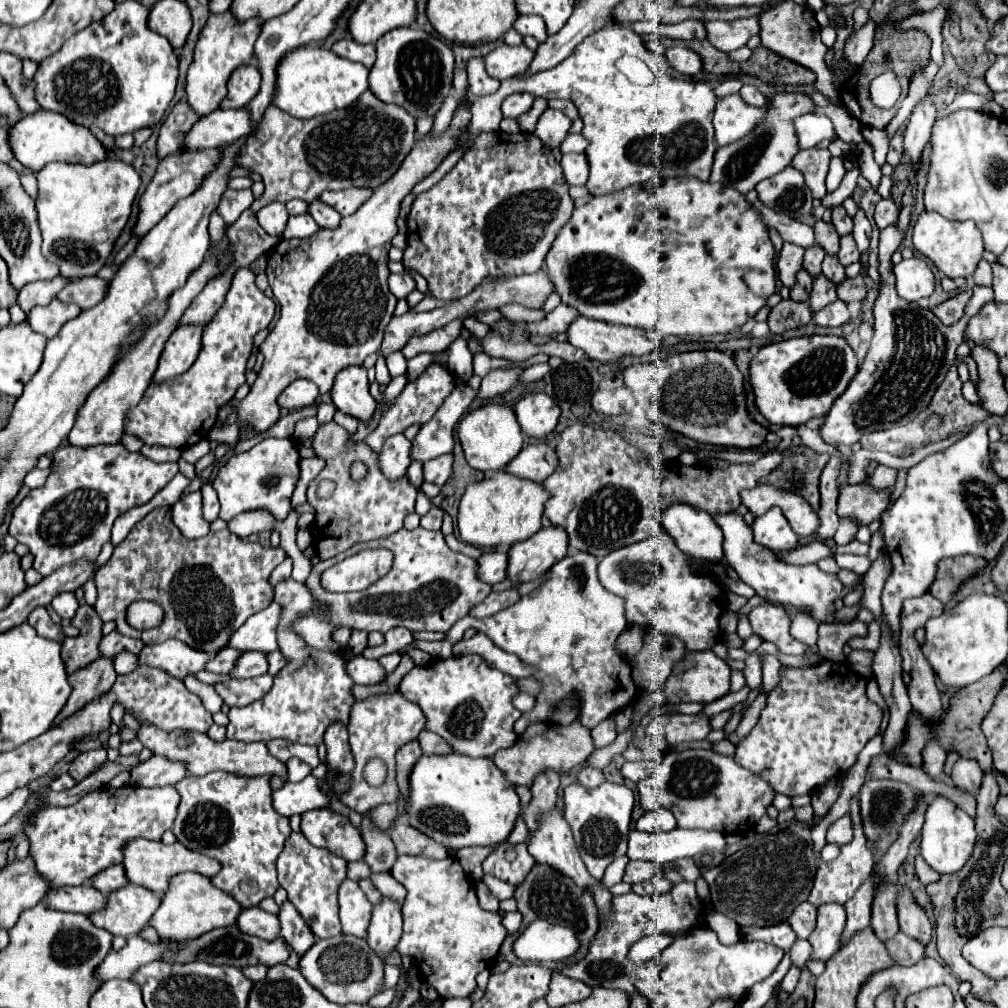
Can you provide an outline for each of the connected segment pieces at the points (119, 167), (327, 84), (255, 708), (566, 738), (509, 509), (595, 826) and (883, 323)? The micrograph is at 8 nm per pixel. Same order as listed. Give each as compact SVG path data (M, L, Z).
M110 158L90 164L90 166L50 162L40 172L36 172L36 180L38 180L36 210L38 210L38 224L44 238L42 256L48 262L54 262L60 268L60 276L64 278L94 276L106 264L116 238L120 236L122 228L128 222L134 198L140 188L138 172L130 164L120 162L120 160L110 160Z
M306 46L304 50L294 50L280 62L276 86L274 106L296 118L314 118L354 104L358 96L368 90L368 68L348 58L340 58L332 50Z
M284 580L274 590L274 602L280 604L282 614L276 626L278 632L278 648L286 658L286 666L274 676L274 684L266 696L260 700L242 706L230 708L228 718L228 738L240 742L268 742L274 738L284 738L298 744L318 746L324 740L324 732L330 724L342 722L348 724L350 708L356 702L352 696L354 682L346 672L346 644L350 628L336 626L332 632L332 640L342 644L340 650L316 650L308 646L300 634L292 630L292 624L302 616L308 616L320 606L312 596L306 584L296 580Z
M574 720L568 726L562 726L556 722L538 722L538 724L528 726L518 736L514 746L506 750L498 750L494 754L494 764L504 772L510 784L532 786L532 778L540 772L540 768L552 768L562 774L584 764L592 752L594 752L594 744L592 744L590 730L584 728L578 720Z
M498 472L494 478L474 482L466 488L458 508L458 530L466 544L476 548L512 546L534 536L542 528L542 512L548 492L542 484L512 478L512 474Z
M604 782L596 788L570 784L564 788L564 816L572 826L580 858L594 878L602 878L606 866L616 856L626 854L632 806L634 806L634 792L624 784Z
M890 224L880 232L878 244L878 272L880 272L880 292L874 304L874 336L870 350L850 382L848 390L836 398L830 412L824 418L820 436L826 444L838 448L844 456L850 456L850 446L862 438L866 432L878 432L892 426L904 426L914 420L920 412L930 406L930 400L938 386L942 384L948 368L956 362L956 348L962 344L968 320L984 306L994 300L990 286L974 286L970 298L970 312L952 326L944 326L932 310L920 308L918 304L906 302L896 294L894 274L892 274L892 254L898 250L904 232L898 224Z

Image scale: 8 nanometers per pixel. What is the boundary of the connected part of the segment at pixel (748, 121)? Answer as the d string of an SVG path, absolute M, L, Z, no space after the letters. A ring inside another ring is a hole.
M728 94L716 100L714 112L714 130L718 146L726 146L736 138L742 138L764 118L764 108L756 108L746 104L740 94Z

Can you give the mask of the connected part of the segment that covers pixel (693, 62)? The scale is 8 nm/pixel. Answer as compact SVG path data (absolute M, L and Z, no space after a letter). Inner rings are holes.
M672 46L666 50L666 58L670 62L670 66L674 70L678 70L680 74L688 74L688 76L696 76L698 72L702 72L702 58L700 54L696 54L694 50L686 48L686 46Z

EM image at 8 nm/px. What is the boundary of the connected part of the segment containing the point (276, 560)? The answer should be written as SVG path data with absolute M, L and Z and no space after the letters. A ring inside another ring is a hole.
M168 506L152 510L130 530L126 540L114 548L112 558L94 576L98 588L94 608L104 622L116 622L120 634L140 638L144 644L180 638L198 650L218 652L246 618L272 602L268 578L286 558L286 552L238 538L230 530L188 540L172 526L168 510ZM140 598L154 600L164 608L164 622L158 628L138 632L126 622L126 608Z

